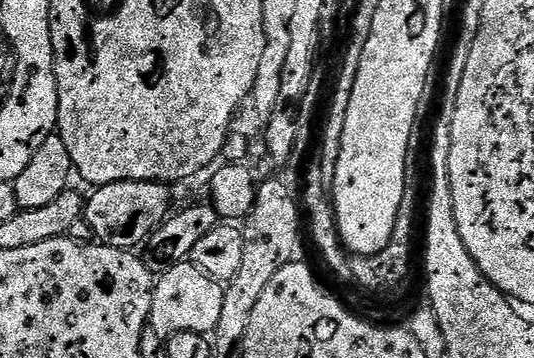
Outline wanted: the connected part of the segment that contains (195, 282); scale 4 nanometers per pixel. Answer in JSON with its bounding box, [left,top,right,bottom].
[149,262,225,337]

